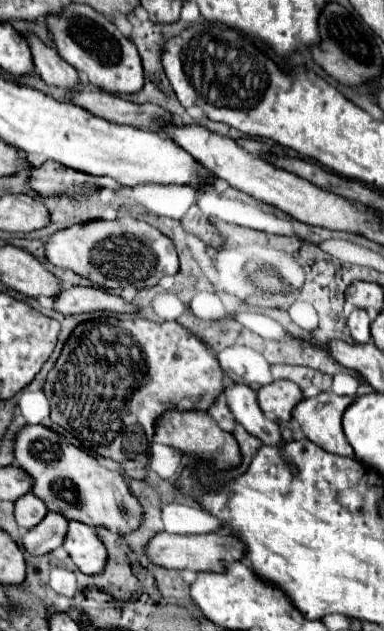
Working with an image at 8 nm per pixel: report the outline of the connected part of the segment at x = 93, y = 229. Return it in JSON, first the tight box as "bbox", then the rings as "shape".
{"bbox":[45,217,179,289],"shape":[[[117,217],[111,221],[91,221],[57,231],[45,247],[47,259],[55,267],[71,269],[81,277],[91,279],[105,289],[123,289],[135,285],[137,289],[153,287],[165,275],[179,271],[175,245],[159,229],[133,217]]]}

